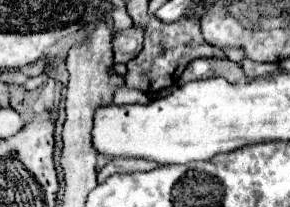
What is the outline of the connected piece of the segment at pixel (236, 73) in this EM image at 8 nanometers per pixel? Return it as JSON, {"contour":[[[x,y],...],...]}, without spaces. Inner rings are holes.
{"contour":[[[215,59],[211,65],[211,77],[225,77],[231,83],[239,83],[245,75],[239,63],[233,63],[229,59]]]}

